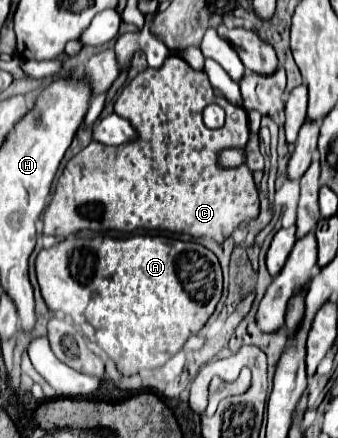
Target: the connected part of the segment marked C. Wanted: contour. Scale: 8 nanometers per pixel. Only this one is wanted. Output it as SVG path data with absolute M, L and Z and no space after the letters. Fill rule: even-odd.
M169 55L161 69L141 71L117 97L115 113L129 119L139 131L139 141L119 147L103 147L93 141L79 151L63 169L57 191L45 209L43 233L67 237L83 229L91 231L123 231L137 229L167 229L173 233L187 233L191 237L213 237L225 241L231 231L245 221L259 215L259 191L249 167L243 163L239 169L223 169L217 155L225 147L245 147L249 139L247 111L215 95L205 71L191 69L179 55ZM217 103L225 109L227 119L221 129L207 129L203 123L203 109Z

